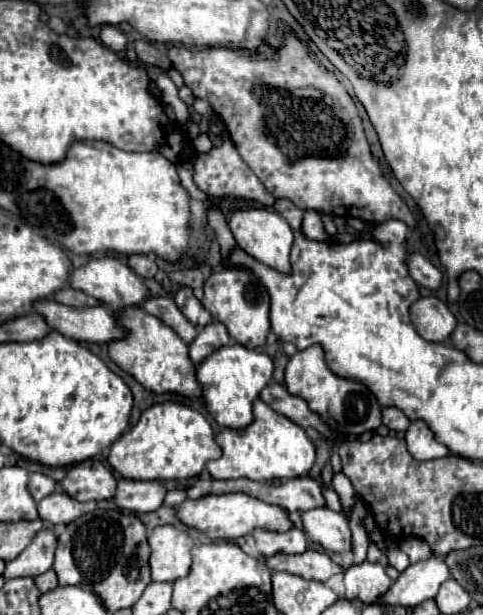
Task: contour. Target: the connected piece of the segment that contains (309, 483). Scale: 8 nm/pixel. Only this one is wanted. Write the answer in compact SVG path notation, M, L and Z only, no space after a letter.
M306 476L306 478L292 478L292 480L284 480L280 486L272 486L268 482L254 482L254 480L248 480L248 478L238 478L238 480L214 480L214 478L198 478L194 484L188 486L188 498L200 498L204 494L228 494L228 492L242 492L242 494L248 494L252 498L258 498L262 502L274 502L274 506L282 506L286 512L306 512L306 510L312 510L312 508L320 508L320 506L326 506L324 502L324 496L322 496L322 488L320 484Z

